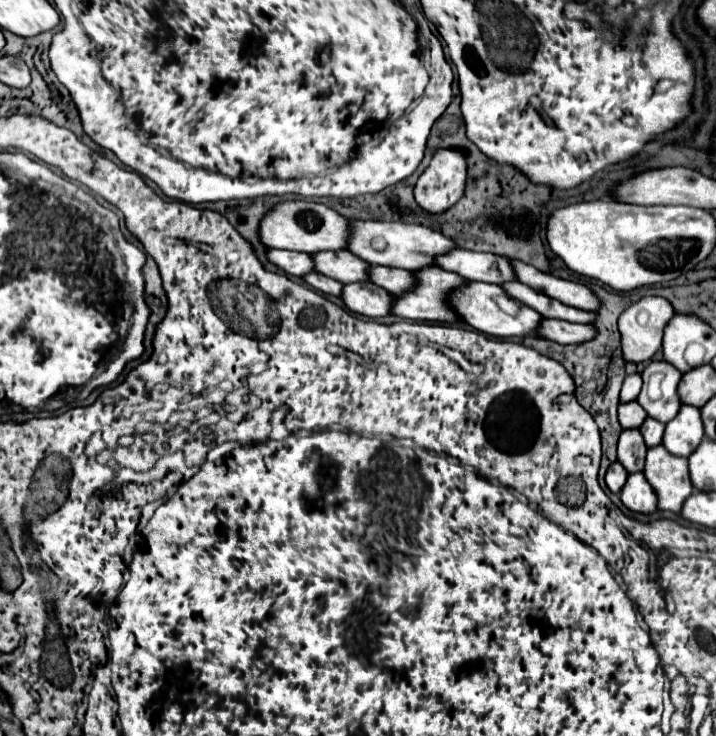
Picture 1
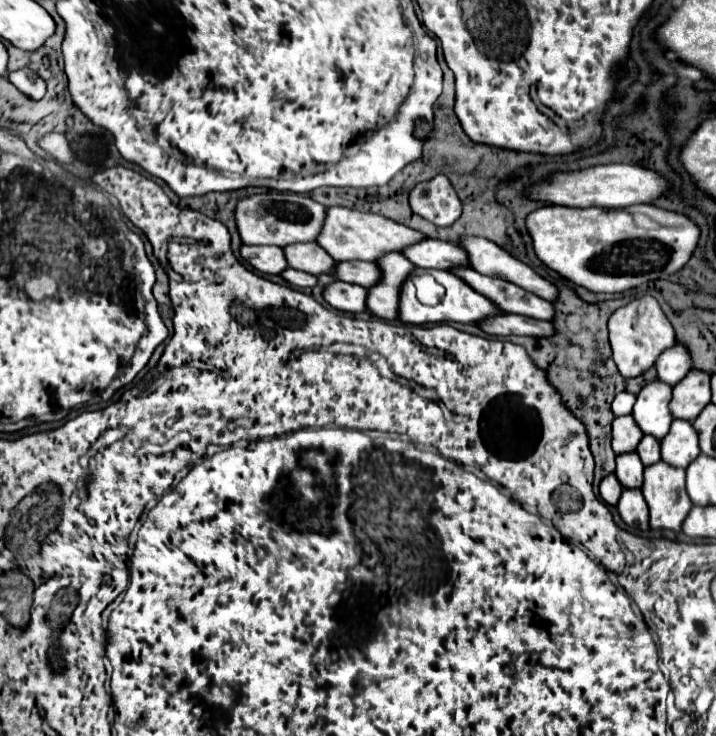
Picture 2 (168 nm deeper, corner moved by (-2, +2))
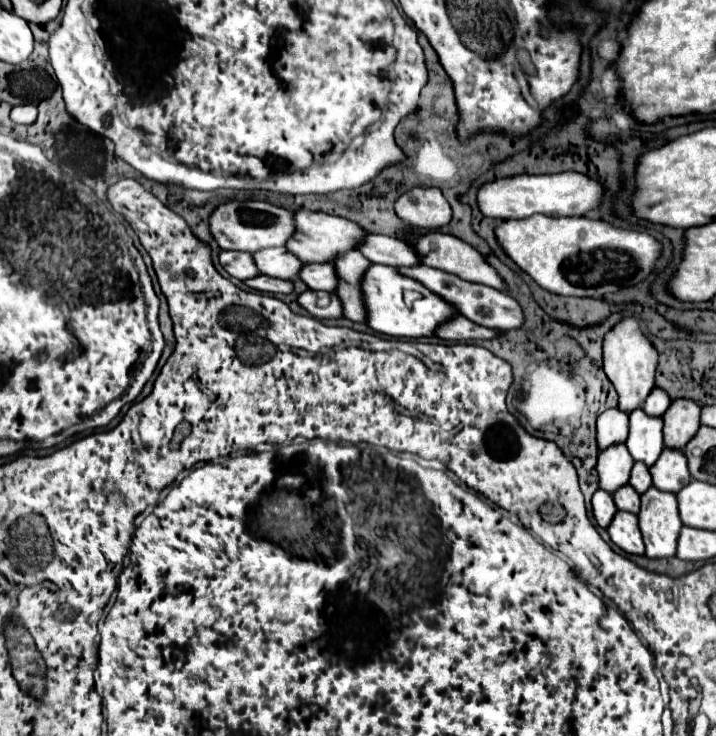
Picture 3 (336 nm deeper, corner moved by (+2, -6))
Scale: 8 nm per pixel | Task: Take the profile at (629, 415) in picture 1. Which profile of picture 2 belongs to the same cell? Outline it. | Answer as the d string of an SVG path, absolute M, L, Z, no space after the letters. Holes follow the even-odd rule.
M632 414L620 416L612 422L612 448L616 454L636 450L640 438L642 438L642 432L640 428L636 428Z

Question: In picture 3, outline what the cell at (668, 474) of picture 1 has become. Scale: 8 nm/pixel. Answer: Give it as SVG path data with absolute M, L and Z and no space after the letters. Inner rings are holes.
M648 488L642 494L642 508L638 512L640 532L646 544L648 558L672 558L682 528L682 520L676 512L676 496Z

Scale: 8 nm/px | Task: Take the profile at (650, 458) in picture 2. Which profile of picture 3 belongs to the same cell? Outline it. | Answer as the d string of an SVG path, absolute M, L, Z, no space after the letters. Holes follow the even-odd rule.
M634 464L632 468L632 476L630 476L630 484L632 488L636 488L638 494L646 492L650 486L652 486L652 478L650 478L650 472L644 464Z

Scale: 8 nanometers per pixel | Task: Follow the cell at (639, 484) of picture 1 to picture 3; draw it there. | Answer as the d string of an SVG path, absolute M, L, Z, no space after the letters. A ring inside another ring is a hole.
M616 512L612 524L608 526L610 540L624 552L640 556L644 554L644 542L638 528L638 518L630 512Z

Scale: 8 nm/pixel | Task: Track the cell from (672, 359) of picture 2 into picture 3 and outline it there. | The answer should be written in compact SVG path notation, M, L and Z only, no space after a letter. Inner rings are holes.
M654 388L650 392L650 396L646 398L646 404L644 404L644 412L648 412L648 416L664 416L664 412L668 410L670 406L670 398L666 392L662 392L660 388Z

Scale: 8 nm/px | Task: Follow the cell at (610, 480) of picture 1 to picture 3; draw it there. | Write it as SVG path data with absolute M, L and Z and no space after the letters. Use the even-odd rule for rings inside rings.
M598 490L592 496L592 514L594 514L594 520L600 528L606 528L612 522L614 514L616 514L616 506L614 506L614 500L608 492Z

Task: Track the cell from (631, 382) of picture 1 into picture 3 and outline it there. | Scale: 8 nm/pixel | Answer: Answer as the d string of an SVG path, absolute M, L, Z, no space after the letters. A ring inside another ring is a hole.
M608 408L598 416L596 424L596 444L598 452L614 444L622 444L628 438L628 414L618 408Z

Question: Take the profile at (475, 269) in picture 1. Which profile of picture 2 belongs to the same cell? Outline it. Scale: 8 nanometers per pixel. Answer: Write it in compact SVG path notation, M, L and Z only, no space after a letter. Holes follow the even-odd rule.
M426 238L414 246L404 248L402 254L418 268L434 268L434 270L452 270L456 266L468 268L468 254L464 252L464 248L444 240Z

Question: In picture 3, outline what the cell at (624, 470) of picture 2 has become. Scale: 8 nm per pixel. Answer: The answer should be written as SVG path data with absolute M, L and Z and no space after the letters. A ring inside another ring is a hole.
M626 484L626 486L622 486L622 488L614 494L614 504L616 504L616 508L622 510L622 512L638 514L638 510L640 510L640 496L636 494L636 490L634 490L630 484Z

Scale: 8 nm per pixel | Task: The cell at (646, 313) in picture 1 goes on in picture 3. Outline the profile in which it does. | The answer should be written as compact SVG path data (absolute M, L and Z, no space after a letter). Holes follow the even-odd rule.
M624 318L618 326L614 326L606 338L604 338L604 372L614 384L620 402L618 408L622 412L632 412L636 408L644 406L644 400L648 392L654 388L654 376L656 376L656 360L658 354L654 346L648 342L648 336L642 334L640 324L636 318Z

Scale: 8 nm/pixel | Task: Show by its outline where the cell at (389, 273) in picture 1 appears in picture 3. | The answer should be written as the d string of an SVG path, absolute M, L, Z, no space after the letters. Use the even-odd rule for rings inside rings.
M304 264L300 270L300 280L310 290L332 292L336 288L336 270L332 264Z

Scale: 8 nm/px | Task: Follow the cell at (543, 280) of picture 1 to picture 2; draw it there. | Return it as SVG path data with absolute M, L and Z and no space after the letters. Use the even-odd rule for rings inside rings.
M462 238L460 246L468 252L470 268L486 274L508 280L544 300L556 300L560 296L556 284L536 274L528 264L500 248L498 244L484 238Z

